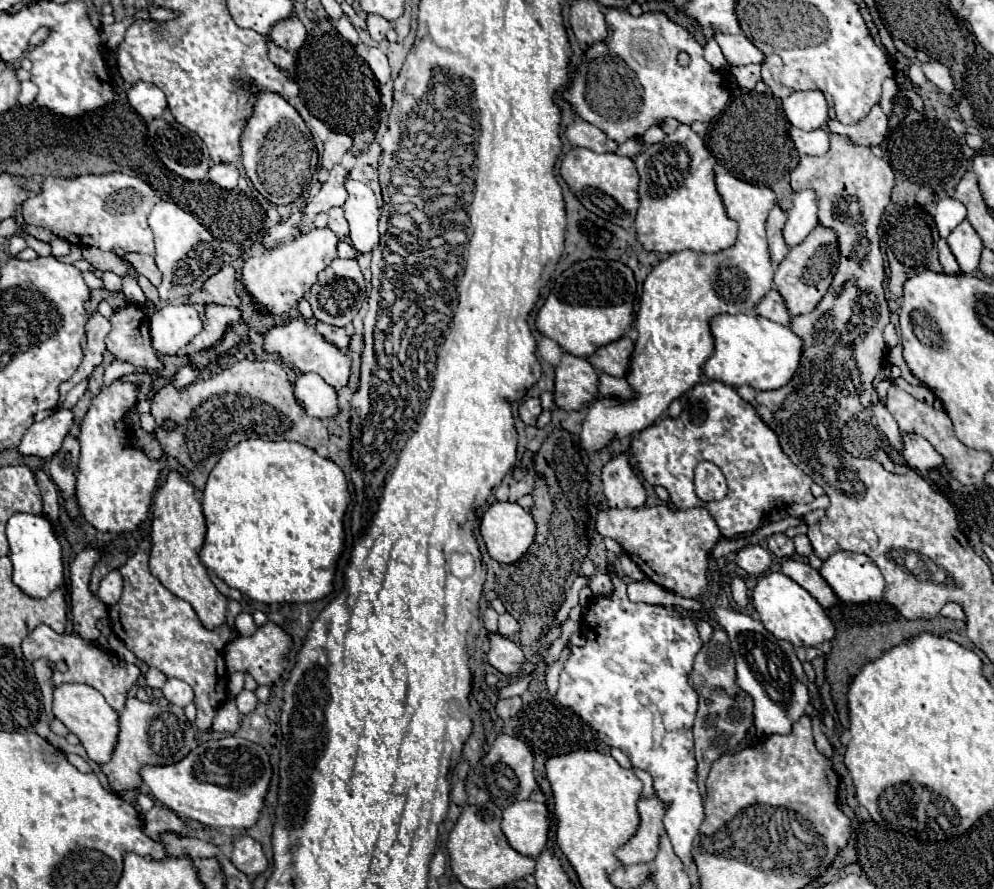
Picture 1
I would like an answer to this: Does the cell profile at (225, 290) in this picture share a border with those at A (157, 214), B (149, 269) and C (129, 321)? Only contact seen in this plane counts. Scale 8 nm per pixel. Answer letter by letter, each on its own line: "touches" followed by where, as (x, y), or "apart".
A: touches (211, 275)
B: apart
C: apart

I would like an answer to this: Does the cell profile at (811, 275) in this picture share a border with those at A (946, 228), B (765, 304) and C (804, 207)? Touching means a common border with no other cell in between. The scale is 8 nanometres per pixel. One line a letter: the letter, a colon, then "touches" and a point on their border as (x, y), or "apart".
A: apart
B: touches (783, 300)
C: touches (804, 238)

